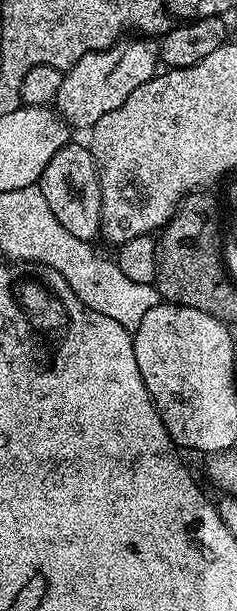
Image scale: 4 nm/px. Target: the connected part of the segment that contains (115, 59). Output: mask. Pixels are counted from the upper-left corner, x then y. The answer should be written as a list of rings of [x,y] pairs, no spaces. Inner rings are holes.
[[[135,35],[130,39],[116,41],[108,49],[93,51],[81,59],[73,68],[63,74],[61,91],[57,91],[53,102],[60,117],[72,127],[84,125],[90,127],[101,119],[101,115],[109,115],[109,111],[121,107],[141,83],[154,77],[160,68],[159,51],[154,40],[143,35]]]

